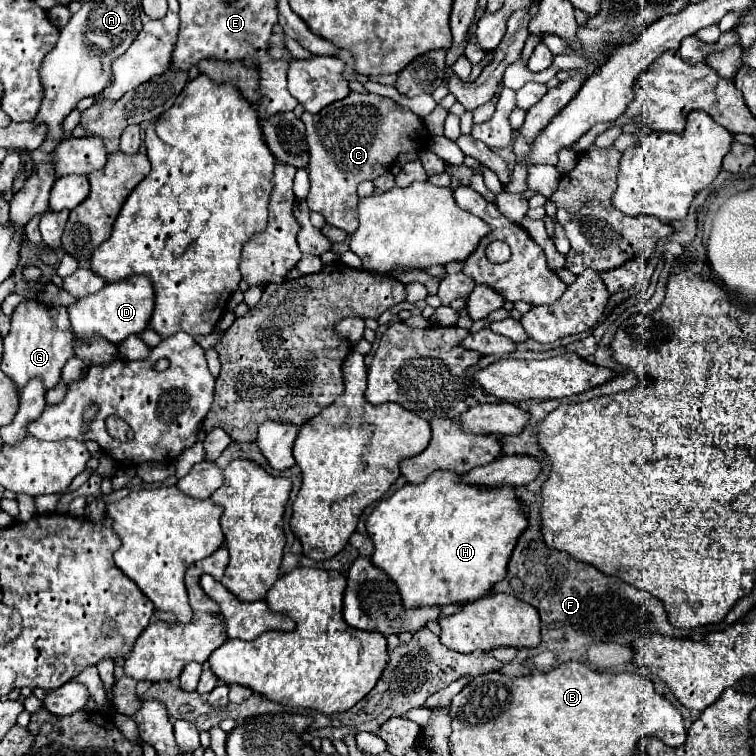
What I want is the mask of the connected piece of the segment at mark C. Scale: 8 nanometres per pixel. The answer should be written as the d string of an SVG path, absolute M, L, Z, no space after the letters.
M352 91L348 93L348 97L334 101L332 105L324 107L320 113L310 115L308 111L304 111L302 123L306 125L306 141L310 149L310 165L308 165L310 193L306 197L306 203L310 211L318 211L326 219L328 225L344 229L348 233L354 233L354 229L358 227L356 211L352 211L358 203L358 195L356 195L358 183L372 181L388 173L400 153L418 151L420 147L426 147L430 139L424 121L414 111L400 107L396 101L388 97L380 97L374 93L354 93Z

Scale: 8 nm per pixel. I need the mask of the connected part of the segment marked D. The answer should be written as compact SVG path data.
M138 275L124 279L120 283L104 285L98 293L82 297L66 307L76 339L90 341L92 337L102 337L114 345L120 345L130 335L140 335L148 327L152 309L154 309L152 283L148 281L148 277Z

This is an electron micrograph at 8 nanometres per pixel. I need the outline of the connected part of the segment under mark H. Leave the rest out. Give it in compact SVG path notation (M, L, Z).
M436 471L424 483L408 483L382 499L366 519L366 531L374 543L370 559L380 571L388 573L390 581L398 585L404 609L472 603L484 597L494 583L506 577L506 565L514 543L522 529L526 529L526 517L520 509L520 501L512 487L476 489L458 481L458 473Z

